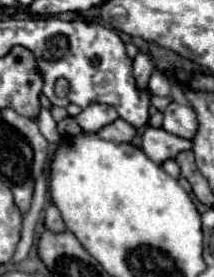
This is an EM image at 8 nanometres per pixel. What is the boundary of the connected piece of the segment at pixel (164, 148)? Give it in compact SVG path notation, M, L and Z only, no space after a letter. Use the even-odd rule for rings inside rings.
M146 126L144 134L142 134L142 150L156 164L162 164L168 158L176 158L178 152L190 150L190 148L192 148L192 140L174 136L170 132L166 132L164 128Z

